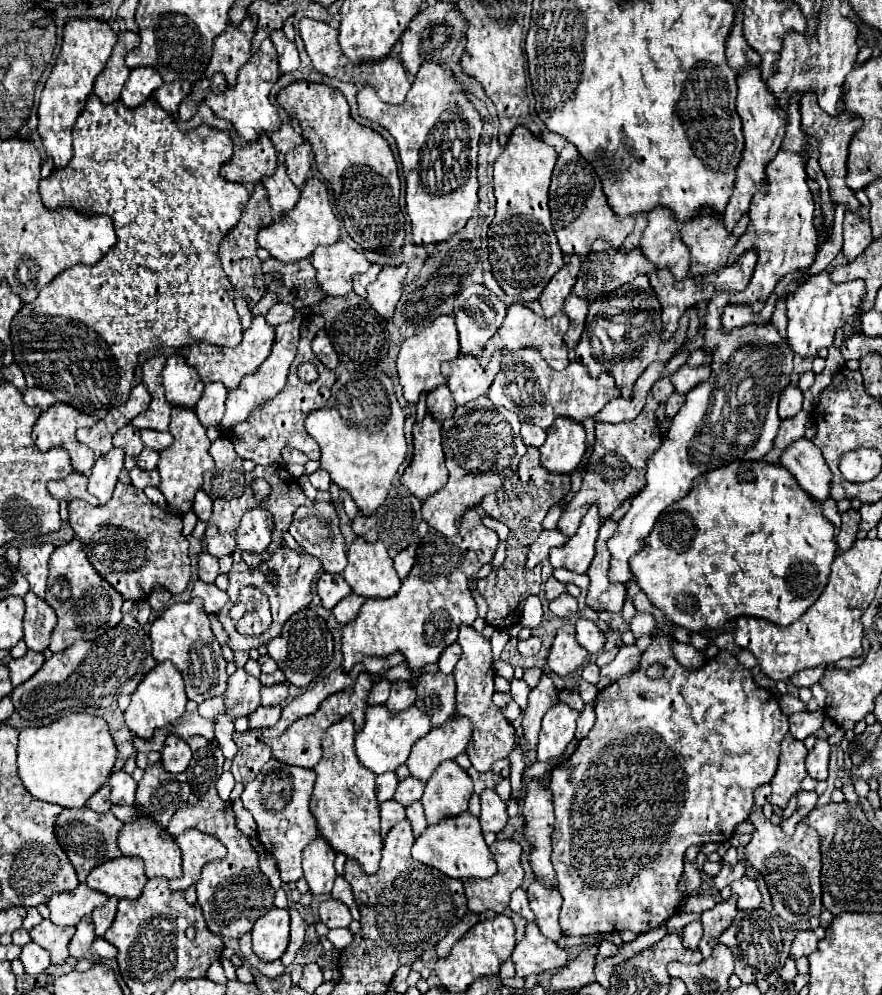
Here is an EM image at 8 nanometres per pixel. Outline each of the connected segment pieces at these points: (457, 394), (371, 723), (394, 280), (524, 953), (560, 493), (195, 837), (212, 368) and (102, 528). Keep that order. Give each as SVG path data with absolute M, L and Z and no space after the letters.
M458 356L450 362L450 378L448 388L454 396L456 406L464 406L478 396L484 396L500 370L500 358L494 358L494 370L490 366L482 368L472 356Z
M368 706L364 728L356 734L356 756L374 774L384 774L388 770L396 770L398 766L402 766L408 760L412 746L428 732L430 718L422 714L416 706L398 714L390 714L386 706Z
M384 266L382 272L378 274L378 278L368 284L368 302L372 304L372 308L384 318L390 320L394 314L394 306L402 294L402 280L406 276L408 268L402 266Z
M528 922L526 936L516 944L512 962L516 964L516 974L528 978L530 974L542 974L558 970L568 964L568 954L556 946L556 942L544 938L536 922Z
M528 448L528 452L520 460L518 472L504 482L504 488L500 492L494 492L482 500L482 508L496 520L500 520L510 528L508 542L506 542L506 560L502 566L487 577L478 579L478 590L486 598L488 612L486 622L496 629L503 629L520 620L524 600L532 594L540 592L542 584L541 566L534 570L526 570L528 544L538 538L542 532L540 524L544 516L548 514L550 506L554 506L558 500L566 496L570 490L570 476L562 474L550 474L540 466L540 452L536 448Z
M186 830L176 838L176 844L182 850L182 878L170 880L170 890L186 890L188 886L194 886L200 878L202 866L214 860L222 860L226 854L226 846L216 840L214 836L208 836L200 830Z
M256 316L256 318L252 318L252 326L244 332L244 340L240 342L240 346L220 348L220 346L208 346L204 342L198 342L188 350L186 362L192 368L196 368L196 372L200 374L204 384L222 382L228 390L234 390L246 374L254 372L268 358L268 354L272 350L272 342L274 342L274 326L266 324L264 316Z
M118 482L108 504L90 506L84 500L72 500L68 510L68 524L82 542L86 558L124 600L146 600L156 586L166 588L170 594L186 590L190 558L188 540L182 536L182 520L174 518L170 512L160 512L144 490Z

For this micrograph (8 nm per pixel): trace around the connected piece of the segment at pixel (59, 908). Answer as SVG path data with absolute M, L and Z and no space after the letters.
M80 884L76 890L54 894L48 900L50 920L60 926L76 926L84 916L92 914L94 908L104 906L104 902L108 902L108 896Z

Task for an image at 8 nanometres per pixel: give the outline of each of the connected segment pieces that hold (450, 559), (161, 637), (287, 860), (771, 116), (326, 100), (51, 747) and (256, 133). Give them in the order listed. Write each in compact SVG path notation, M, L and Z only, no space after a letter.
M474 510L466 512L460 532L452 538L430 528L398 594L388 600L366 600L356 620L342 628L342 670L350 672L358 662L358 656L386 658L396 650L402 652L414 674L418 674L426 664L434 664L444 648L456 642L458 626L472 624L478 618L476 602L468 590L468 580L492 560L496 548L496 532L486 528Z
M198 598L190 602L172 604L166 608L152 624L150 628L150 640L152 640L152 656L158 664L164 660L172 660L174 666L180 670L186 686L188 700L194 700L196 704L202 704L208 698L222 696L226 690L226 660L222 658L222 650L218 640L212 634L210 620L204 614Z
M270 758L270 762L266 762L266 770L262 770L252 782L248 782L242 792L244 808L254 816L258 824L258 840L264 844L266 852L274 856L282 882L296 882L298 878L302 878L302 850L318 834L316 818L308 808L314 780L314 770L288 766L278 762L276 758Z
M748 66L738 76L736 108L742 118L746 148L744 148L744 158L736 168L736 184L734 184L732 198L730 198L730 204L724 214L726 230L734 230L738 220L748 214L748 206L750 206L752 196L758 192L764 192L764 170L766 170L768 162L778 154L782 138L784 138L784 130L786 130L786 114L780 110L776 98L772 98L772 94L768 94L766 84L760 80L760 68L756 68L756 66Z
M294 82L286 86L276 100L278 106L300 124L302 136L312 144L316 166L332 186L336 210L350 238L358 242L362 250L388 256L398 254L406 234L406 220L398 204L400 178L388 142L378 132L360 126L350 116L350 106L344 96L332 86Z
M68 714L50 726L24 728L18 744L18 774L26 790L44 802L82 808L100 790L114 768L116 746L102 718L90 714Z
M266 38L262 42L260 50L240 68L238 84L220 94L208 94L204 102L210 106L210 110L218 118L228 120L240 138L244 138L246 142L254 142L256 138L260 138L264 134L272 134L272 132L280 130L280 126L282 126L278 108L270 104L270 90L278 78L280 78L280 70L278 70L276 50L274 50L270 38Z

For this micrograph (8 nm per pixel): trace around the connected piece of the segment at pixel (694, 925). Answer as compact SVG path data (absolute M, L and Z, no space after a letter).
M690 922L690 924L682 930L684 946L690 948L690 950L698 950L700 938L702 938L702 922Z

